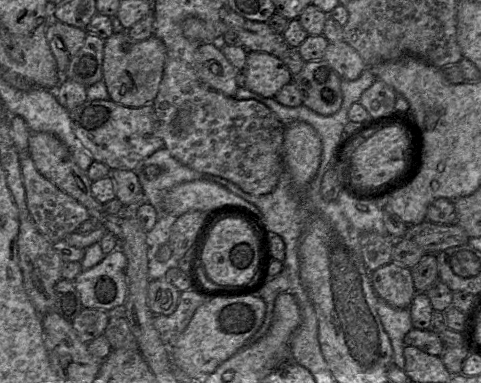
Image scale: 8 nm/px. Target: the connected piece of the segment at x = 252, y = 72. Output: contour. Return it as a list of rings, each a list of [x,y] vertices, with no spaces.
[[[248,51],[245,88],[262,97],[274,98],[290,82],[293,82],[293,75],[281,59],[265,52]]]

